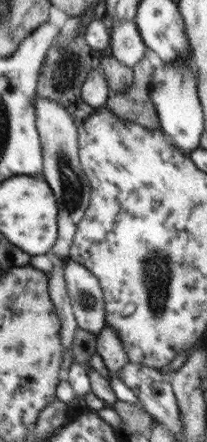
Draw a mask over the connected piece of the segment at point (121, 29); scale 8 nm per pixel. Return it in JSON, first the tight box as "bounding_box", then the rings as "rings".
{"bounding_box":[107,19,146,69],"rings":[[[107,19],[112,21],[110,28],[111,56],[122,65],[133,69],[145,57],[146,47],[137,25],[130,20]]]}

